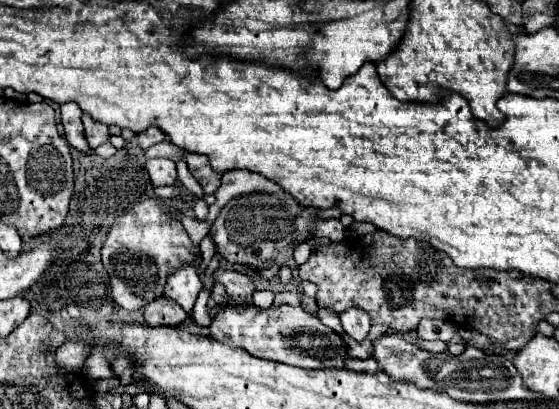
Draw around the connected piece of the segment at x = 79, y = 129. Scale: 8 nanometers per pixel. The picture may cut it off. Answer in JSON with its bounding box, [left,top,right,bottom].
[60,102,92,154]

